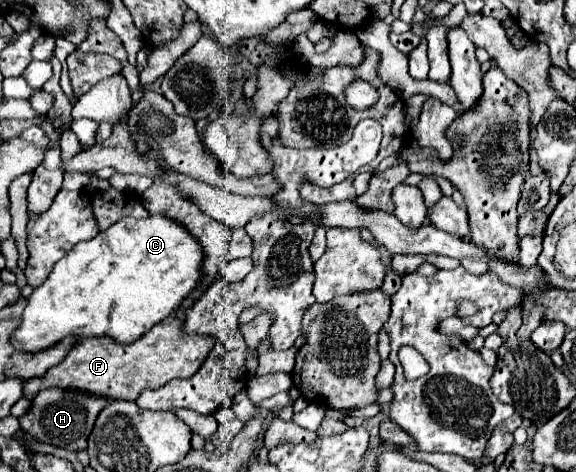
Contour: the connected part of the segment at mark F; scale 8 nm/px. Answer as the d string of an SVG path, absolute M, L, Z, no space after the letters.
M168 317L128 347L116 347L116 343L100 343L100 339L84 339L76 343L62 363L48 369L44 379L26 381L22 395L26 399L34 399L42 389L60 387L94 397L106 397L108 401L134 401L146 387L158 389L172 379L192 377L206 359L208 349L212 349L212 339L208 339L206 335L186 335L182 331L182 321L176 317Z

